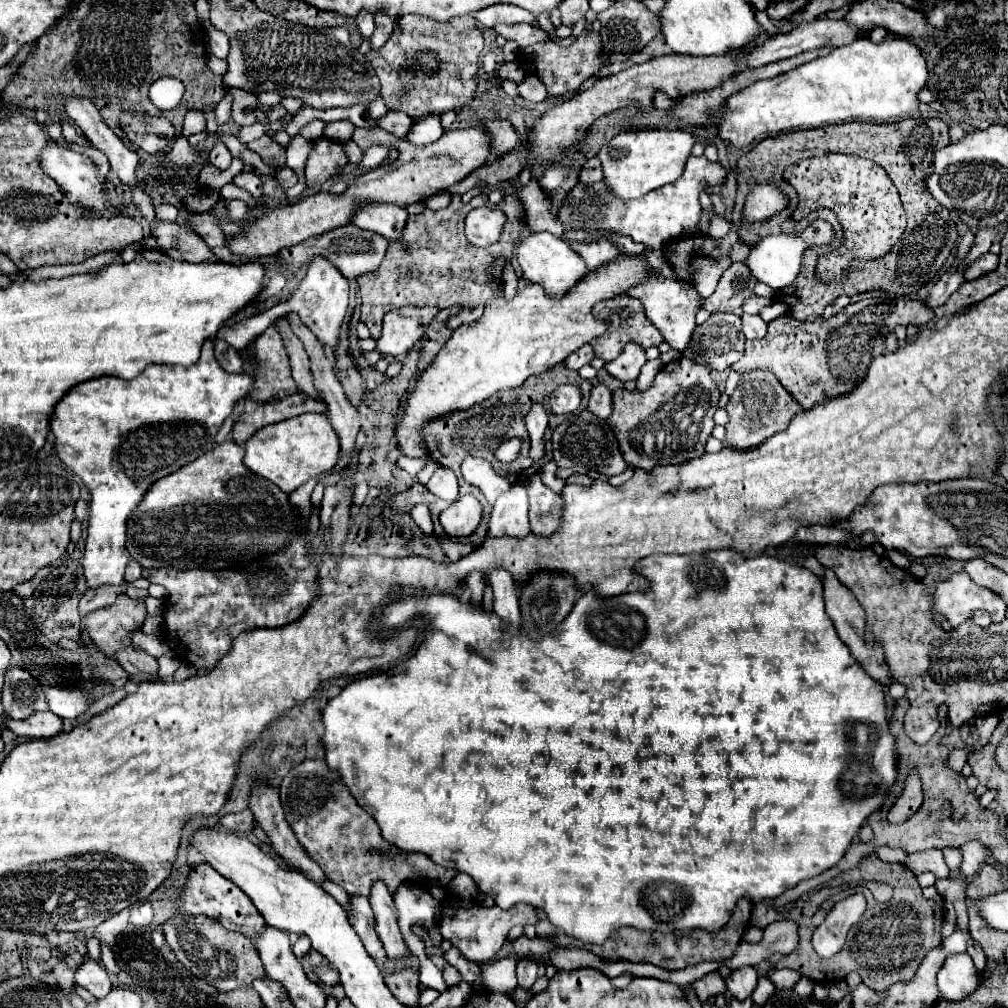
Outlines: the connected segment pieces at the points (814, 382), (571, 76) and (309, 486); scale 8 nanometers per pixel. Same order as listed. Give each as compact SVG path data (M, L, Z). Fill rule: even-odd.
M860 299L850 303L830 319L798 321L782 315L768 323L768 333L760 341L746 341L744 357L732 365L734 371L750 369L772 371L778 381L796 397L802 409L812 409L826 397L838 397L862 381L868 363L884 353L884 337L896 325L926 325L934 311L924 301L912 299Z
M584 31L570 47L560 47L554 41L544 41L544 43L532 45L532 53L528 49L522 51L522 57L534 61L536 75L544 81L552 97L574 93L586 79L590 79L602 67L602 61L598 55L600 55L600 37L594 31Z
M312 479L312 481L308 481L308 483L300 485L300 489L296 489L296 491L292 491L292 493L290 493L290 501L292 501L292 505L296 505L298 509L302 509L302 515L304 515L304 517L308 517L310 493L312 493L312 489L314 489L314 487L316 487L316 479Z

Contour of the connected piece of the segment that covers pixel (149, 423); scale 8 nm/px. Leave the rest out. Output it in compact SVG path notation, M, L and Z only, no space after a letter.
M206 341L204 347L202 347L202 355L198 359L196 365L188 367L188 369L180 369L180 367L168 367L168 365L150 365L148 369L144 369L144 373L140 373L140 377L132 379L132 381L126 381L126 379L120 379L120 377L100 377L96 381L86 381L86 383L80 383L76 387L72 387L66 397L56 405L54 409L54 415L52 415L52 421L50 421L50 431L54 433L54 447L56 447L56 453L58 457L84 481L84 485L88 487L90 491L90 521L88 521L88 537L86 537L86 551L84 551L84 577L86 577L86 585L88 589L98 589L98 587L120 587L124 585L124 571L126 571L126 565L128 565L128 559L130 559L130 553L126 551L126 521L130 517L130 513L138 507L138 503L142 501L148 485L152 485L152 481L158 481L160 477L166 477L174 471L178 471L180 467L184 467L186 463L198 459L200 455L212 451L216 447L216 435L222 427L222 423L232 415L236 403L240 399L246 399L250 393L252 393L252 387L254 387L254 379L248 377L248 375L230 375L226 373L218 361L214 359L212 355L212 341Z

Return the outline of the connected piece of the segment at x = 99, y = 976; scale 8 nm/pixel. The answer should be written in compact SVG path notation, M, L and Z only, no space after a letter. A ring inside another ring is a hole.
M84 961L76 971L74 971L74 981L78 985L82 985L84 989L88 989L96 999L102 999L110 993L112 989L112 983L110 983L110 977L104 969L104 965L100 967L102 963L100 961Z

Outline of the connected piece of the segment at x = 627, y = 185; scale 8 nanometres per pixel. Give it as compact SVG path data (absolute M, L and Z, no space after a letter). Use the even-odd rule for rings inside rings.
M670 129L620 131L598 153L604 171L602 181L614 197L622 201L638 199L666 183L676 181L684 171L684 161L688 159L694 143L696 143L694 135L686 131L670 131Z

